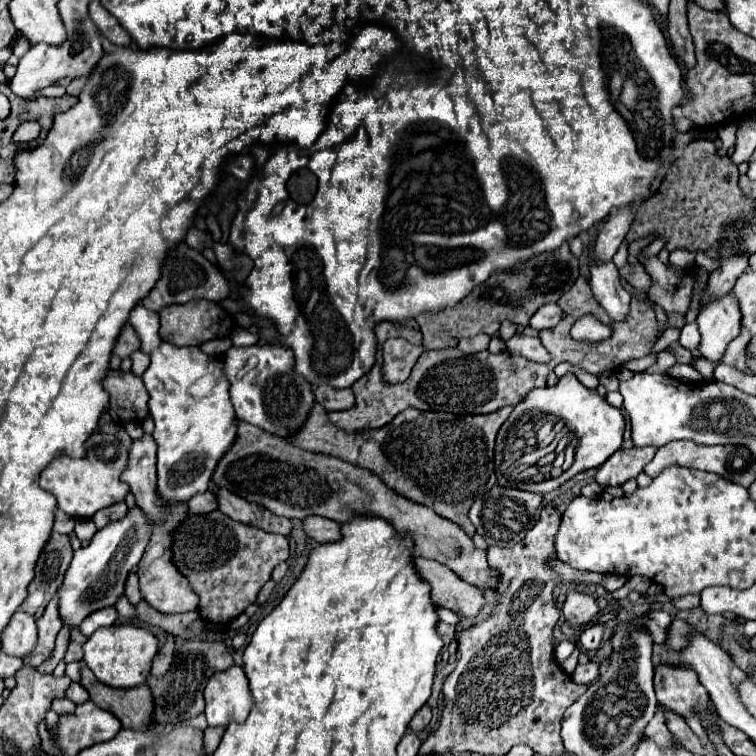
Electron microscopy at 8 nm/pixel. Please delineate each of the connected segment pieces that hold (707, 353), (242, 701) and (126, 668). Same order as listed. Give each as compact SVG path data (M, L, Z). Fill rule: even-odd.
M727 293L721 299L705 303L697 315L697 325L701 333L697 347L699 355L707 361L719 363L727 345L741 331L741 313L737 313L737 301L733 301L733 297Z
M233 665L209 679L205 687L205 717L209 727L227 727L233 721L243 723L249 705L249 681L241 667Z
M131 623L111 625L95 631L83 645L83 653L85 653L83 661L101 683L109 687L121 687L121 689L139 687L147 683L151 675L151 663L159 655L159 639L151 631L143 627L135 627Z

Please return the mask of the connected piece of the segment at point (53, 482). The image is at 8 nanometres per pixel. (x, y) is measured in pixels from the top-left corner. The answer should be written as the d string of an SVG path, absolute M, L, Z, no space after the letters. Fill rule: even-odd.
M95 431L87 439L87 453L81 459L73 459L67 455L55 457L39 475L39 487L47 489L55 495L57 507L67 515L79 517L93 517L99 509L113 505L115 501L123 499L129 491L129 485L121 481L121 471L127 461L127 449L115 435Z

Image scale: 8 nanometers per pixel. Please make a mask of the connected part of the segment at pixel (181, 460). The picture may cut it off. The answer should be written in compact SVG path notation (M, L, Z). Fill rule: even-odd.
M135 305L129 323L141 341L141 351L149 355L151 363L147 371L141 375L143 385L149 393L149 413L155 421L153 439L157 441L157 495L163 505L175 505L187 501L195 493L203 493L209 487L209 477L213 469L233 443L233 435L237 427L233 425L235 411L227 393L227 379L221 373L221 359L203 353L199 347L177 347L159 337L159 315L155 311L145 309L143 305ZM219 373L219 381L215 391L209 397L193 399L189 395L189 387L203 375Z

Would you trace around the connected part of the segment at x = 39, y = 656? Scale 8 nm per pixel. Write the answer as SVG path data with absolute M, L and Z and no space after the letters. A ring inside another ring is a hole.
M55 593L55 597L49 601L45 613L41 619L37 619L37 631L39 631L39 639L37 639L37 645L35 649L31 651L31 655L23 657L23 663L25 665L31 665L31 667L39 667L47 657L49 653L53 651L53 645L55 645L55 637L61 629L63 621L61 621L61 615L59 615L59 593Z

